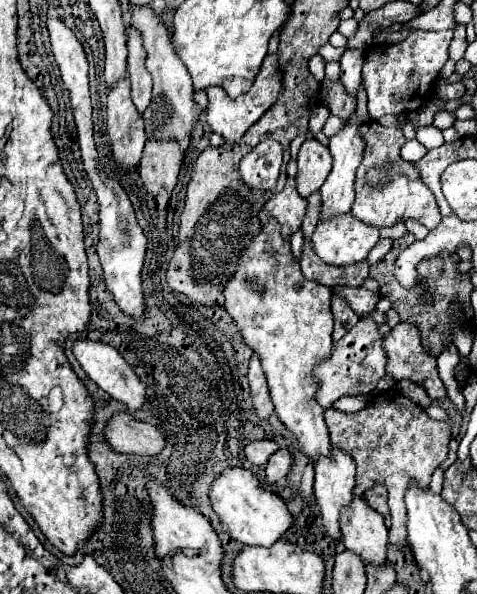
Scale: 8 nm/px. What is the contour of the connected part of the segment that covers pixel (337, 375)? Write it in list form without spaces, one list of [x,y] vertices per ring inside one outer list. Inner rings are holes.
[[[362,319],[340,341],[334,343],[330,359],[320,361],[314,369],[316,379],[320,383],[316,401],[322,407],[332,407],[332,403],[338,401],[340,397],[368,395],[376,389],[376,383],[384,377],[384,365],[386,365],[386,355],[380,347],[380,339],[382,335],[378,333],[378,325],[368,319]]]

